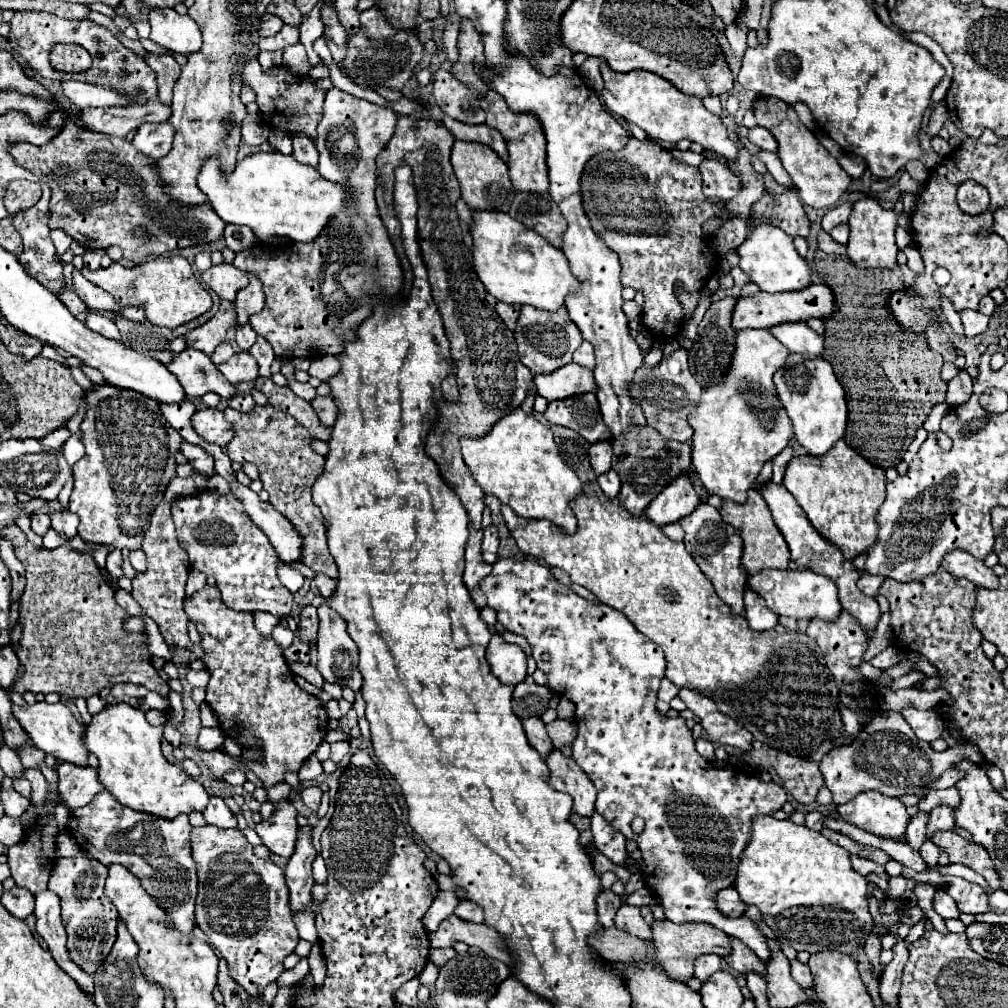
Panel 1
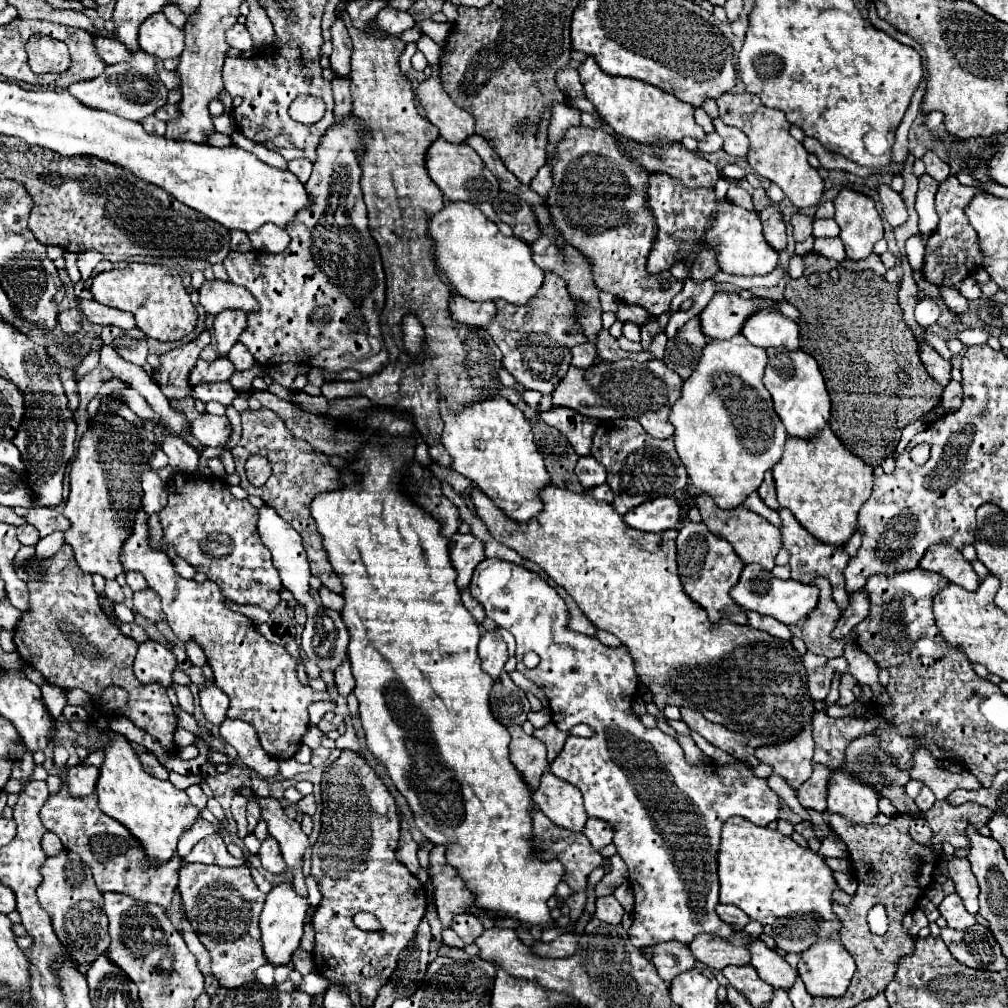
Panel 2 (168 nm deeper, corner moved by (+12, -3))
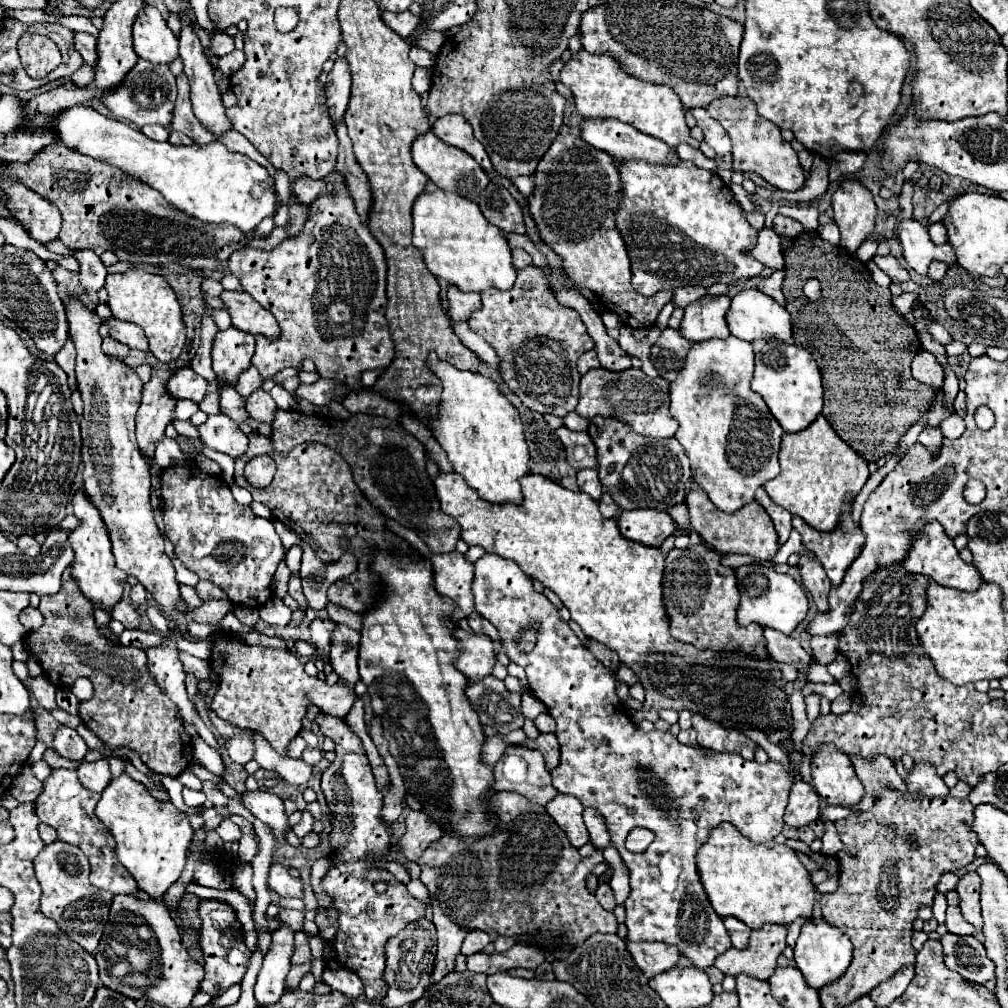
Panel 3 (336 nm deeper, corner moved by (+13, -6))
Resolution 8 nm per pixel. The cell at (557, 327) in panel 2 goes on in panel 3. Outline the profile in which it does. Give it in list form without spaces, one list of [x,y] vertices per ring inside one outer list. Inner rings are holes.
[[[527,266],[517,272],[517,280],[507,292],[481,292],[481,308],[467,320],[469,328],[485,338],[499,356],[499,372],[523,406],[539,414],[567,416],[579,400],[577,360],[593,348],[581,316],[563,304],[547,288],[539,268]]]

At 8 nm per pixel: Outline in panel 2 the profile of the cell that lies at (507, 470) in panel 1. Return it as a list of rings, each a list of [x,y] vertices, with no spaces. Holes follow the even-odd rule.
[[[494,397],[474,407],[452,411],[442,401],[442,445],[454,459],[452,469],[474,481],[510,519],[528,523],[542,511],[540,493],[550,485],[544,459],[540,457],[530,423],[522,411],[504,397]]]

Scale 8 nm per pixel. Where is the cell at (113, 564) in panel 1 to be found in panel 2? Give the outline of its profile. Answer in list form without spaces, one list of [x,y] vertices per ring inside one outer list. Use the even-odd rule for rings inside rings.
[[[106,579],[106,589],[104,589],[104,593],[106,593],[106,597],[108,597],[110,601],[122,601],[122,599],[124,599],[122,587],[120,587],[114,579],[112,579],[112,581]]]

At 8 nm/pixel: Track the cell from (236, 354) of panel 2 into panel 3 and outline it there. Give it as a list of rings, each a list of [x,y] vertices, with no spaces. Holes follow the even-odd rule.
[[[251,366],[249,370],[245,370],[237,382],[237,392],[247,400],[255,390],[259,390],[263,386],[263,378],[259,376],[257,368]]]

